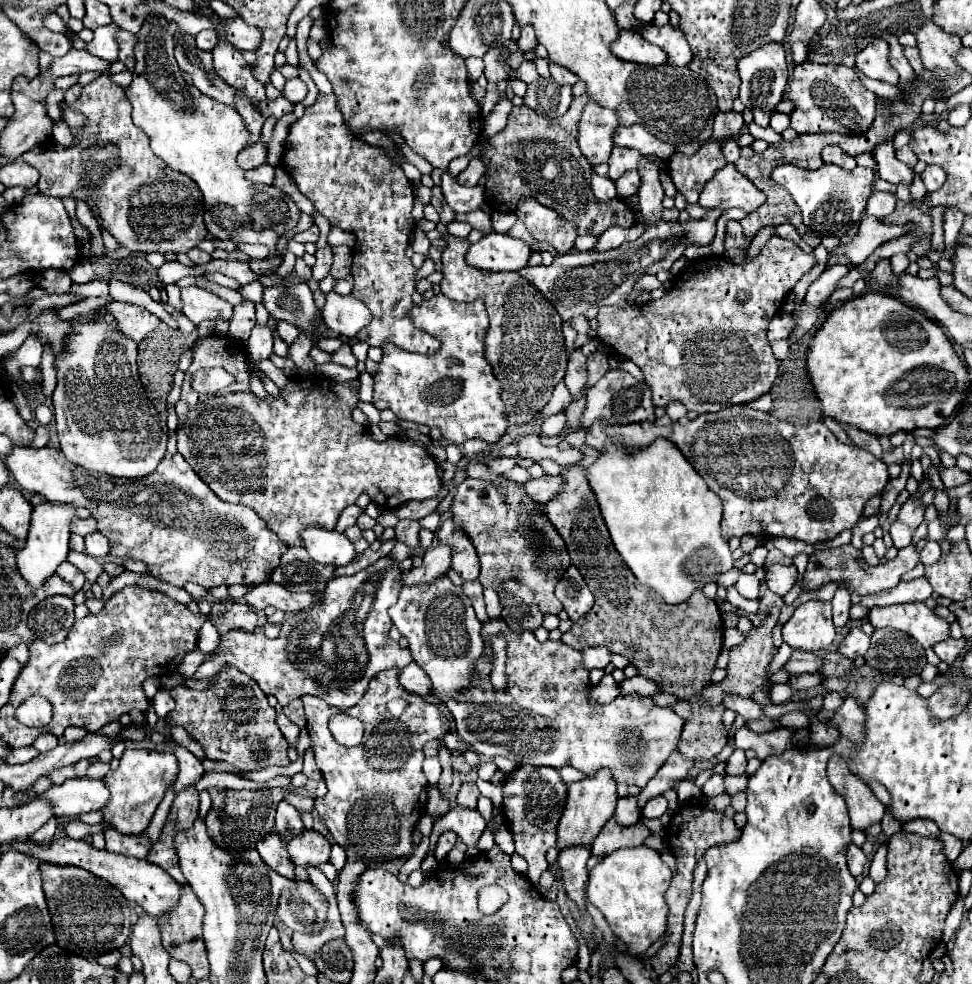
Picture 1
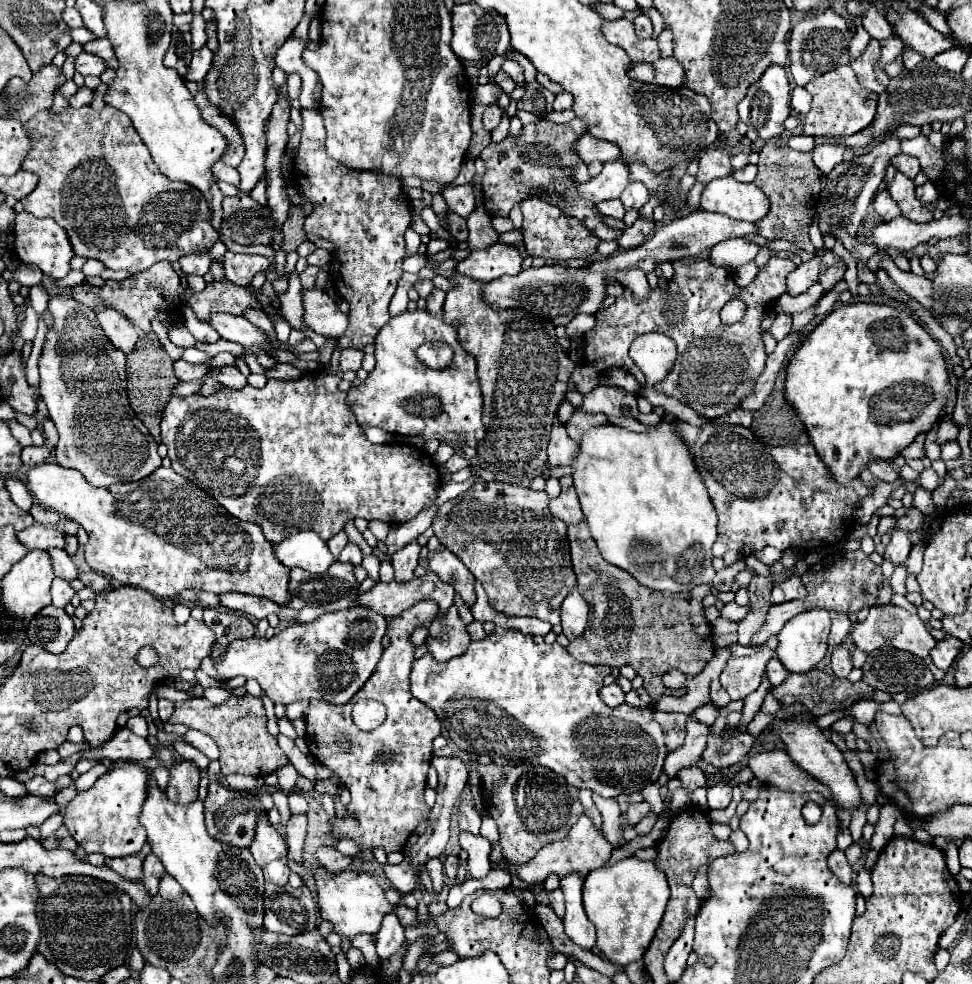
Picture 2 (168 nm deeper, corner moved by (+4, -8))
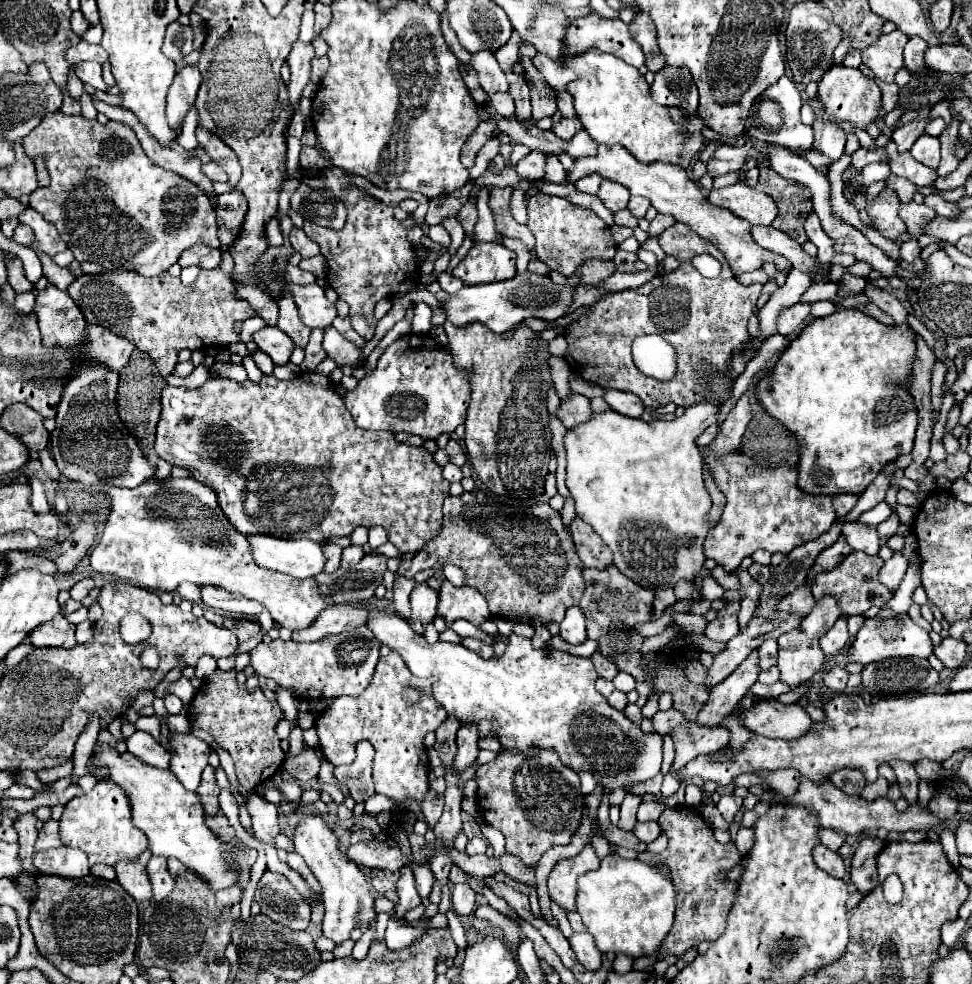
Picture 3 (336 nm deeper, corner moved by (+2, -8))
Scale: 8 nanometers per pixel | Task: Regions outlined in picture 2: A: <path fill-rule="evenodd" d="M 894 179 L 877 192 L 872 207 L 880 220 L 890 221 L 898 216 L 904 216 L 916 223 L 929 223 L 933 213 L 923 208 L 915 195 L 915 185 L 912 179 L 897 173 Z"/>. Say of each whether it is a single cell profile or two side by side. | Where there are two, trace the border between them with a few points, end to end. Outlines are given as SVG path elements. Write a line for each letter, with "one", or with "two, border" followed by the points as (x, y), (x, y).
A: two, border (883, 186), (897, 204), (901, 215)

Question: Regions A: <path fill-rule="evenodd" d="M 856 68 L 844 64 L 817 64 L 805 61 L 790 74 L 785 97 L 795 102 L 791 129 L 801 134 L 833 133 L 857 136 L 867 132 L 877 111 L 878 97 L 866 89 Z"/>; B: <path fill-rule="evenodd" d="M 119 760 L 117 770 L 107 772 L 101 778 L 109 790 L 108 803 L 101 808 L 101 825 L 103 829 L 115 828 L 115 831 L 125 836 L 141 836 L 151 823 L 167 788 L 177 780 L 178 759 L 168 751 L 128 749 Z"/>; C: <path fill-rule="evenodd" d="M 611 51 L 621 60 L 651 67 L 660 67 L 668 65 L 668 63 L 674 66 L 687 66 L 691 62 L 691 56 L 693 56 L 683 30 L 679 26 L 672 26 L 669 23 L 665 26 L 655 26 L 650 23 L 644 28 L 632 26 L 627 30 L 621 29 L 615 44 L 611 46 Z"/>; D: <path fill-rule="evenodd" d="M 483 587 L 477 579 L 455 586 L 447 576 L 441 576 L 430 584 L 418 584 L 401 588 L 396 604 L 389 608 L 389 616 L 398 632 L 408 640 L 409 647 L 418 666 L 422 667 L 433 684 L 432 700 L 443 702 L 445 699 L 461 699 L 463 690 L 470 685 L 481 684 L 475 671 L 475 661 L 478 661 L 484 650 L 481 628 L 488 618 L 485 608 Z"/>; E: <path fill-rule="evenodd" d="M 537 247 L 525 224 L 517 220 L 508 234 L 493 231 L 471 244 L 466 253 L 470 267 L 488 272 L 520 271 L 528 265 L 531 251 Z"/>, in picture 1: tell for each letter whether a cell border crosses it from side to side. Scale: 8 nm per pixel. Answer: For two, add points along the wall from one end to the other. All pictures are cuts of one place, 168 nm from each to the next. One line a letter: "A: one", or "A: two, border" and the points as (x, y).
A: one
B: one
C: two, border (628, 30), (636, 32), (644, 39), (657, 45), (668, 57), (669, 62)
D: two, border (461, 586), (461, 590), (471, 602), (475, 615), (482, 625)
E: two, border (507, 234), (522, 239), (532, 249)

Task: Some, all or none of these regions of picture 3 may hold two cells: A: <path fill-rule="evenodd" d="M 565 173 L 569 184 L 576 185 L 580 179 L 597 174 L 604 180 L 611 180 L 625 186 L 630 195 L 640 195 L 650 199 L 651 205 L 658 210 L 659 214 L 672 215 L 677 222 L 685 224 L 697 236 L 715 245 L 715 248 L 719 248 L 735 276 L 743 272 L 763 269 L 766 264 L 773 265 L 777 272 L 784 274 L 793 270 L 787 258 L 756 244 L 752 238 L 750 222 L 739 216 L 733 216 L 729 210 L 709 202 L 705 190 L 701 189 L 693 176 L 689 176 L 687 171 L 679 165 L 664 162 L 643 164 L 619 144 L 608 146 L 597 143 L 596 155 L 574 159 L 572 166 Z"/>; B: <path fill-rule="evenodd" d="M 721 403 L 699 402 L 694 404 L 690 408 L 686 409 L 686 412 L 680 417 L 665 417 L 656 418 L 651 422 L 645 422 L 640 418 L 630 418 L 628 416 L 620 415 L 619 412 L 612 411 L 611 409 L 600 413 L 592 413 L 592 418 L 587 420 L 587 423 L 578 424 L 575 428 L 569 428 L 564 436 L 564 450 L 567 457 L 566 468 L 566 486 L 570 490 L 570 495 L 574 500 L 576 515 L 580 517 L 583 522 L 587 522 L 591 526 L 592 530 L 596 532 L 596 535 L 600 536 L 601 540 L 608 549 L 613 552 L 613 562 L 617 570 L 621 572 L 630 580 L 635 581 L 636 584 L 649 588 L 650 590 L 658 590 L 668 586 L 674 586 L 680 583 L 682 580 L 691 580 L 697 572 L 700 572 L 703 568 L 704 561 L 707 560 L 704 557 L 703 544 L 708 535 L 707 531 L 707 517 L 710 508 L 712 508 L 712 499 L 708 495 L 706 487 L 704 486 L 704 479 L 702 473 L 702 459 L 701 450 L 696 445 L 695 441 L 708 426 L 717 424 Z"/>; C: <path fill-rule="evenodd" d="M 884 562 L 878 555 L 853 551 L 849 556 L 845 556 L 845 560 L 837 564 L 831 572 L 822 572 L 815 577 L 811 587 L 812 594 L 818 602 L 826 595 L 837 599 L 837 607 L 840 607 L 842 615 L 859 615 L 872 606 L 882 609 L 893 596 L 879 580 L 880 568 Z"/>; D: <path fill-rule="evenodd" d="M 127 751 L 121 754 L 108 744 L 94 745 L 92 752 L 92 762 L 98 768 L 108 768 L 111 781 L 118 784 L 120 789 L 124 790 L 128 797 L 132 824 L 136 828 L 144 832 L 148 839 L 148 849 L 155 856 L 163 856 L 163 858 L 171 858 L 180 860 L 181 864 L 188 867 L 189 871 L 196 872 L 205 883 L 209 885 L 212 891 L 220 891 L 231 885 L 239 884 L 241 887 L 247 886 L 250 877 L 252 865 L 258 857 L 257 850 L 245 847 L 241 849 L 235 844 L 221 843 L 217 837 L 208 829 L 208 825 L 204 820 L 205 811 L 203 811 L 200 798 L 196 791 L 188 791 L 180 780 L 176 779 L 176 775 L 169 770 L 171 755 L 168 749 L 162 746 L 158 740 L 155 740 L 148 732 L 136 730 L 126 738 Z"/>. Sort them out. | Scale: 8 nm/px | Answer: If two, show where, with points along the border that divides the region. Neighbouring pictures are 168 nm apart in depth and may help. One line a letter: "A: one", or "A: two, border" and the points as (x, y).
A: one
B: one
C: one
D: two, border (126, 751), (130, 751), (145, 763), (168, 769)

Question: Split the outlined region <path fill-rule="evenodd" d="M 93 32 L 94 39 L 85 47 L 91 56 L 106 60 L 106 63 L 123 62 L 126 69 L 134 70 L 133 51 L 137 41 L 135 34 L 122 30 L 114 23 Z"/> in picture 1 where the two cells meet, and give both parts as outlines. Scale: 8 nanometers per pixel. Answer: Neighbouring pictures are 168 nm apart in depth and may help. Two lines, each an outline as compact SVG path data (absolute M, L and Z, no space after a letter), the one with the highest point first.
M114 23L94 30L94 39L86 44L85 49L91 56L106 60L106 63L119 61L118 42L115 39L118 30L121 30L121 28Z
M118 30L115 37L118 42L119 48L119 62L123 62L128 70L134 70L135 58L134 58L134 46L136 45L136 36L128 32L127 30Z

